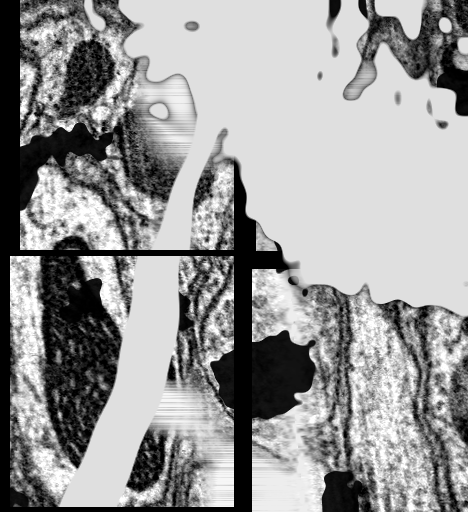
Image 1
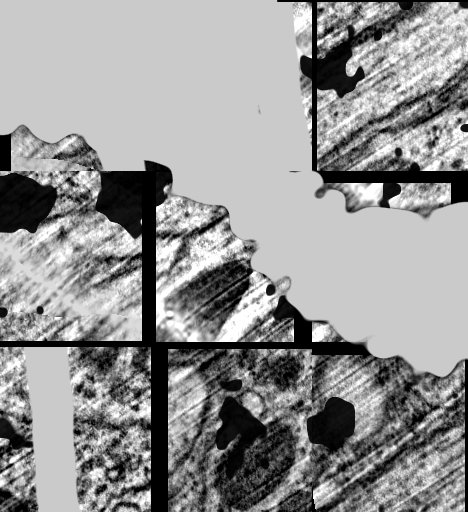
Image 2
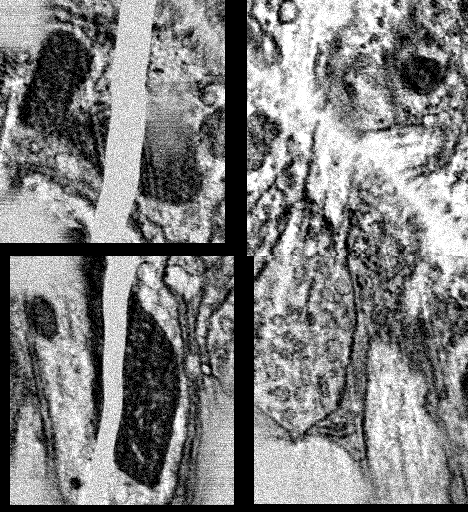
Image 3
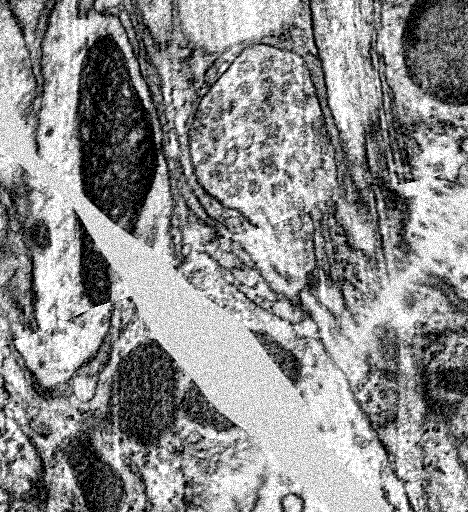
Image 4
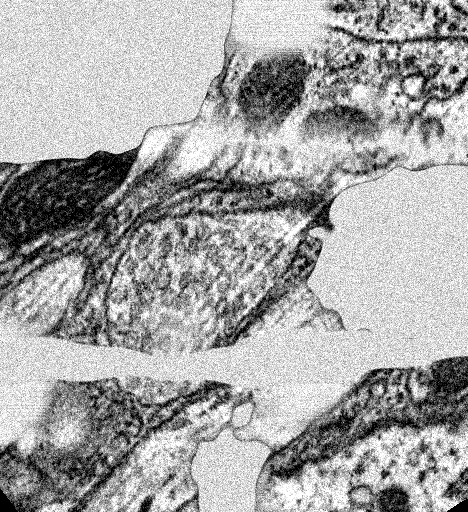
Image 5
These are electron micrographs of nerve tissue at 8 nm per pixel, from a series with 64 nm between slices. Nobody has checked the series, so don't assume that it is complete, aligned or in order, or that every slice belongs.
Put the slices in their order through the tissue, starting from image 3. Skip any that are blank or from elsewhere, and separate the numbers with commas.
3, 4, 1, 2, 5

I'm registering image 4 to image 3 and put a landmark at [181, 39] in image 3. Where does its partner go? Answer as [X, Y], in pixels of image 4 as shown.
[186, 502]

